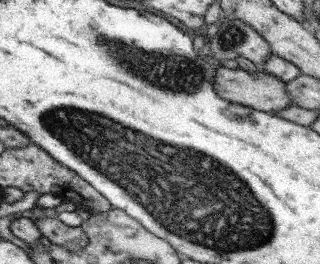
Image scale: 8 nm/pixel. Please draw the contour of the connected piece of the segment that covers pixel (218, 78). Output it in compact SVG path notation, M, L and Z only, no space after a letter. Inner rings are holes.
M219 65L212 79L213 91L221 98L260 112L273 113L291 106L284 81L261 69L249 73Z

